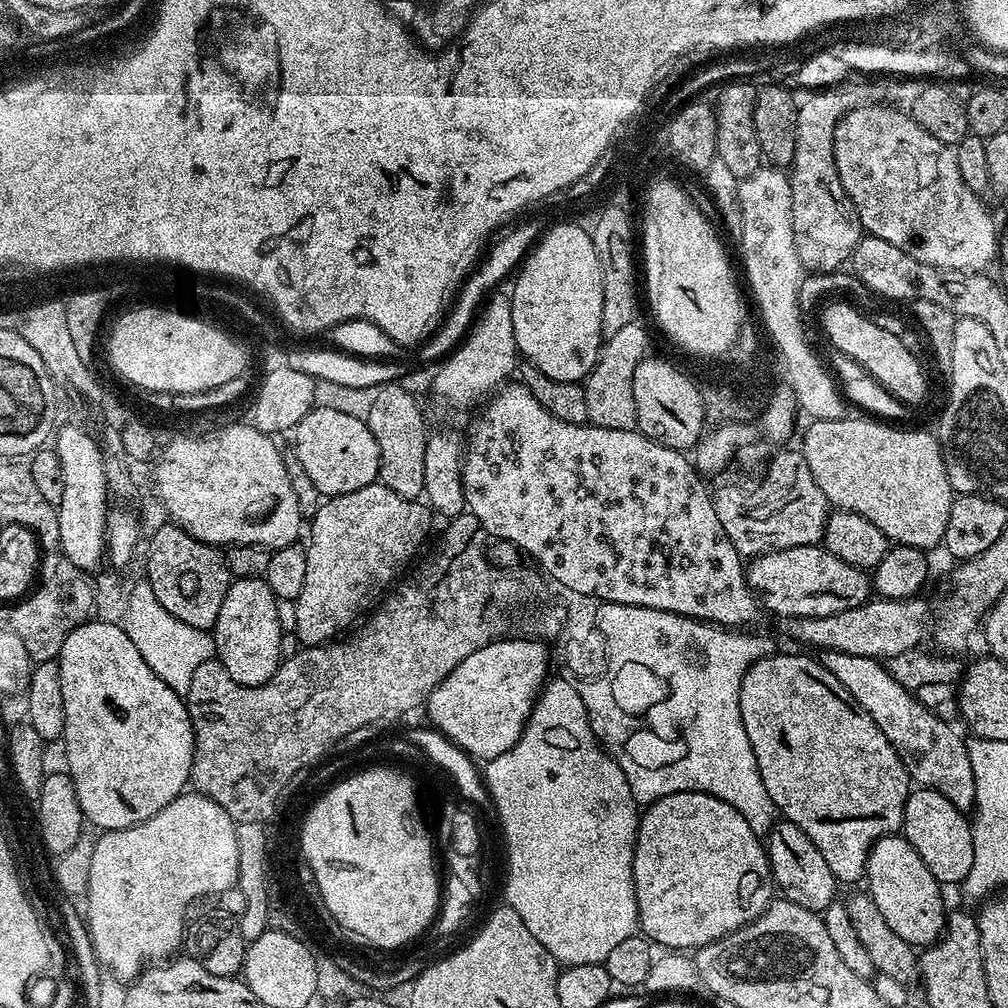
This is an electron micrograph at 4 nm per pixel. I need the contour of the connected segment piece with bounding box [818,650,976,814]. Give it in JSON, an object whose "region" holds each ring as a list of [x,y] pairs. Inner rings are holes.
{"region":[[[845,652],[819,653],[818,659],[842,686],[874,718],[878,730],[894,746],[898,758],[908,771],[909,781],[913,785],[930,790],[938,790],[942,798],[954,802],[959,812],[968,814],[975,809],[974,772],[970,770],[970,754],[965,737],[960,737],[952,729],[949,721],[935,715],[919,701],[906,686],[902,686],[879,659],[870,656],[851,656]]]}

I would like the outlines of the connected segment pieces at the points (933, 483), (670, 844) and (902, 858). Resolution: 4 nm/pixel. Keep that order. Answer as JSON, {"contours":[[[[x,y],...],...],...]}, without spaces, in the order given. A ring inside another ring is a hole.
{"contours":[[[[843,418],[840,420],[812,420],[808,425],[809,428],[804,432],[804,448],[802,447],[802,455],[806,466],[810,466],[810,474],[814,478],[814,482],[818,482],[818,490],[822,490],[822,494],[826,494],[829,505],[833,509],[842,512],[853,512],[854,514],[862,514],[862,518],[866,518],[870,522],[874,522],[874,526],[878,526],[878,530],[882,530],[882,534],[886,534],[886,538],[893,545],[905,544],[906,546],[914,546],[925,550],[932,550],[932,547],[939,545],[943,541],[946,534],[946,518],[950,518],[950,506],[954,499],[954,493],[950,486],[950,478],[946,474],[946,466],[944,459],[940,453],[940,441],[935,435],[932,436],[928,432],[903,432],[903,427],[893,426],[888,422],[881,422],[876,418],[864,418],[868,420],[849,420]]],[[[675,792],[647,805],[639,817],[632,877],[639,931],[653,945],[661,944],[664,950],[695,950],[756,920],[768,907],[774,896],[774,881],[765,845],[734,806],[705,792]]],[[[903,835],[884,836],[870,850],[866,888],[878,910],[882,910],[886,926],[890,926],[890,930],[894,930],[894,934],[898,934],[898,938],[907,944],[927,946],[943,934],[946,907],[940,897],[942,886],[934,874],[930,874],[926,862],[918,858],[918,850],[914,850]]]]}

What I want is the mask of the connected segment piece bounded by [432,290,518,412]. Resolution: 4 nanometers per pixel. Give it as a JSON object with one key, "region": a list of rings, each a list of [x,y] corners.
{"region":[[[496,290],[487,297],[478,319],[464,336],[462,343],[439,365],[436,377],[432,380],[432,392],[448,408],[464,412],[467,408],[479,409],[517,371],[518,353],[514,342],[514,310],[512,297],[507,291]]]}

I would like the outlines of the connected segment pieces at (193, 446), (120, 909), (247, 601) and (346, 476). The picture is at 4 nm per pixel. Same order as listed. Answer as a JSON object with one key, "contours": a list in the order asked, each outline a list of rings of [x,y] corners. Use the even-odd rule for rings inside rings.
{"contours":[[[[251,423],[228,424],[220,436],[174,437],[155,461],[156,492],[166,516],[168,512],[167,519],[194,538],[217,546],[258,544],[261,548],[275,550],[297,543],[302,536],[298,498],[287,477],[285,457],[272,440],[275,439],[269,433],[259,432]]],[[[188,790],[142,823],[113,832],[101,831],[97,836],[100,837],[95,837],[92,845],[90,882],[86,893],[89,938],[100,964],[120,981],[131,982],[145,968],[167,961],[179,944],[181,947],[186,936],[184,915],[192,900],[216,896],[235,885],[238,878],[236,825],[218,802],[200,792]]],[[[258,576],[250,578],[233,579],[232,584],[226,590],[226,598],[222,598],[222,610],[218,610],[216,625],[210,630],[212,640],[216,643],[215,659],[220,665],[242,686],[258,686],[271,678],[280,666],[282,653],[280,653],[280,638],[282,631],[278,622],[278,606],[276,605],[274,590],[264,579]]],[[[313,407],[294,429],[296,449],[294,455],[309,474],[321,497],[350,494],[350,490],[362,490],[362,486],[377,483],[380,474],[380,451],[374,434],[370,434],[367,419],[342,414],[337,410]]]]}

